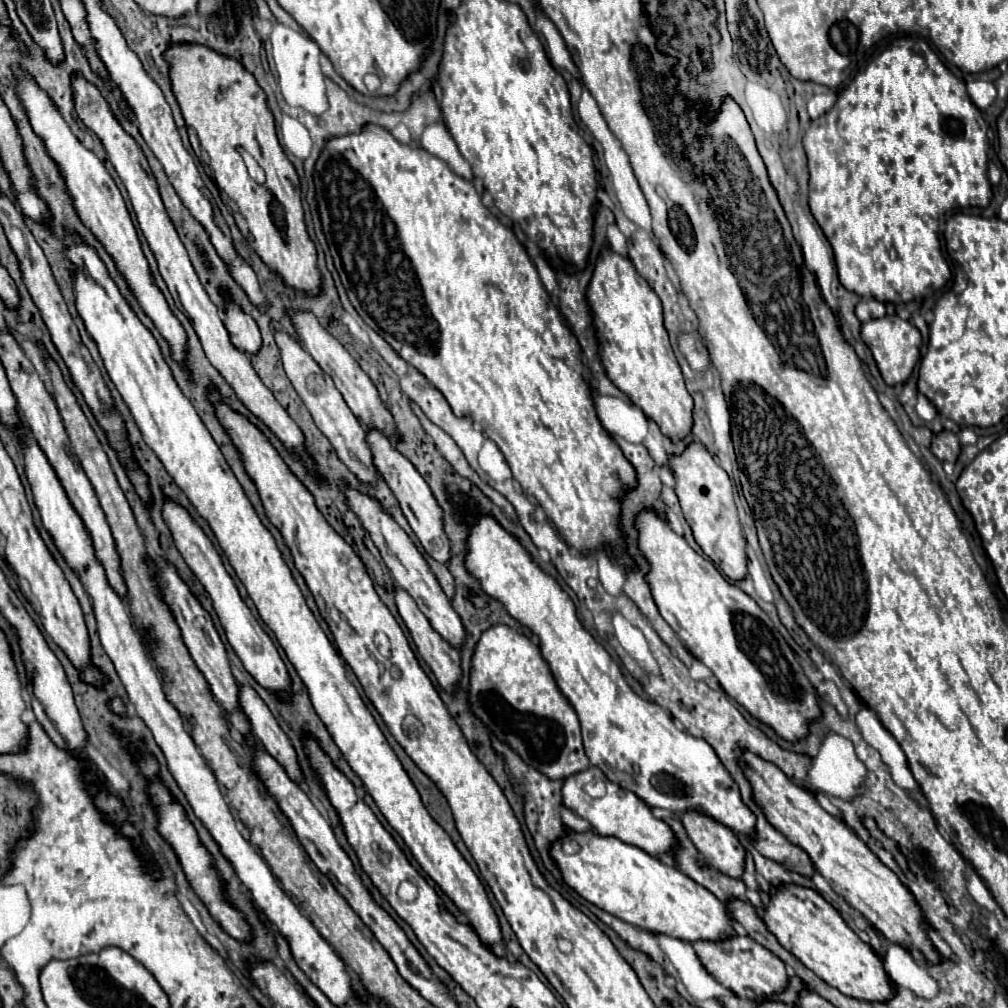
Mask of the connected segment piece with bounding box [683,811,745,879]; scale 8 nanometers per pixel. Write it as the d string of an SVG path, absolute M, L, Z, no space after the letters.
M697 811L685 813L683 825L711 867L733 879L741 879L745 871L745 847L729 827Z

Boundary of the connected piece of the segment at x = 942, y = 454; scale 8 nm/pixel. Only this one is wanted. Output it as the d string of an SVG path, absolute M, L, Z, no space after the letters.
M941 431L933 437L931 441L931 451L937 459L941 461L951 461L955 463L957 457L959 457L959 451L961 451L961 443L959 443L959 437L951 431Z

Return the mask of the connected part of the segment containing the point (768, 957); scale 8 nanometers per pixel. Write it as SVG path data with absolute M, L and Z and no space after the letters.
M731 937L727 941L695 941L693 949L697 951L703 967L727 989L731 989L739 997L747 999L767 999L771 995L779 995L789 985L789 975L785 963L767 951L763 945L753 941L751 937Z

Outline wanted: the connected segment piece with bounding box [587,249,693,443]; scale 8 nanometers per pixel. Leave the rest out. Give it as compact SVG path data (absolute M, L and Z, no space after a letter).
M603 249L597 261L591 285L587 289L587 299L591 299L591 311L595 311L595 329L601 343L601 359L609 379L631 399L633 405L637 405L645 413L647 419L659 425L665 437L669 437L673 443L685 439L693 427L693 399L685 387L683 373L671 349L669 335L663 327L661 301L655 295L655 291L651 291L647 281L635 271L633 263L627 257L621 257L615 251Z

